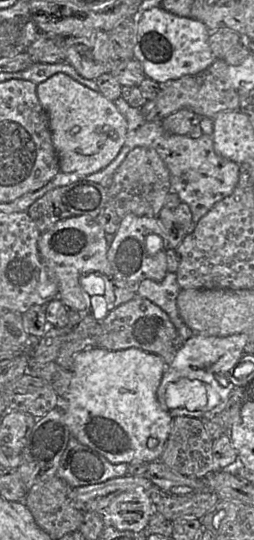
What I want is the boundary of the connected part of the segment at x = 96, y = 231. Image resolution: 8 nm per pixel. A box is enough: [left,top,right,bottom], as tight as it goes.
[38,216,112,313]

